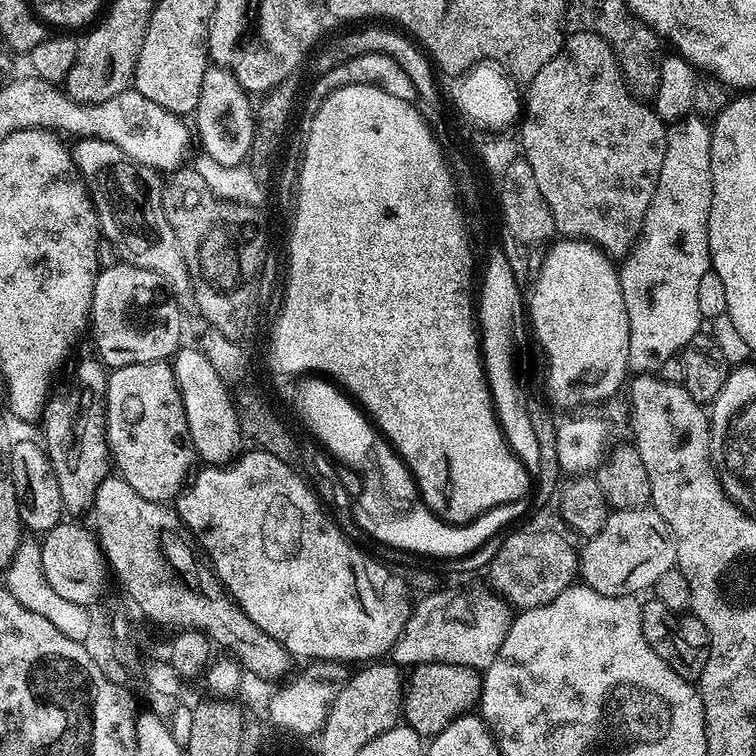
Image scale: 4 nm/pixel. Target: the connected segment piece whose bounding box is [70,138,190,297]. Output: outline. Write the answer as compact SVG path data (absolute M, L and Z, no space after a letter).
M80 138L75 143L70 148L72 160L86 185L88 198L100 223L101 237L112 244L115 255L123 263L158 274L177 297L189 295L188 267L182 246L178 246L166 210L162 210L164 185L161 173L131 160L110 141Z

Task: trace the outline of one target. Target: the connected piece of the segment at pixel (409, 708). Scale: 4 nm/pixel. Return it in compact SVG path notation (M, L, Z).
M417 664L407 673L404 685L404 706L402 709L403 723L413 728L419 736L431 738L441 732L451 720L469 713L480 702L480 685L482 676L477 669L470 666L454 666L453 664Z

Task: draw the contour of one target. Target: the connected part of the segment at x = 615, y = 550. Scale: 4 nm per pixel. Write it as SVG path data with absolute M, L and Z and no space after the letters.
M645 506L634 510L612 510L606 518L606 526L598 534L587 537L588 544L578 552L578 576L583 587L592 588L598 594L607 596L636 596L643 588L651 589L666 574L666 570L676 567L676 539L672 537L670 526L660 519L655 508Z

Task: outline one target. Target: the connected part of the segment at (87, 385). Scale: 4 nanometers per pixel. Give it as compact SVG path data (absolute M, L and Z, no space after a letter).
M99 359L84 360L68 388L53 391L44 405L42 440L48 461L62 490L65 513L88 512L98 486L110 475L110 449L104 433L104 396L108 393L108 372Z

